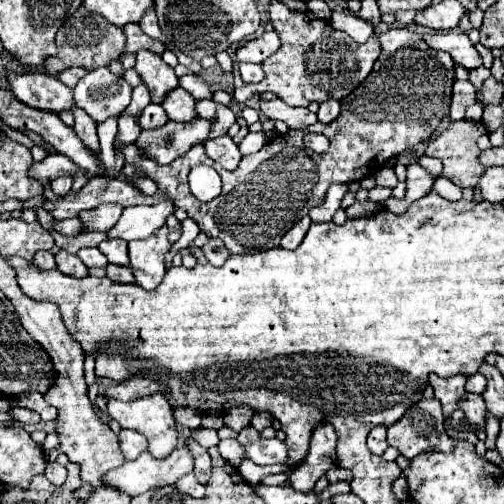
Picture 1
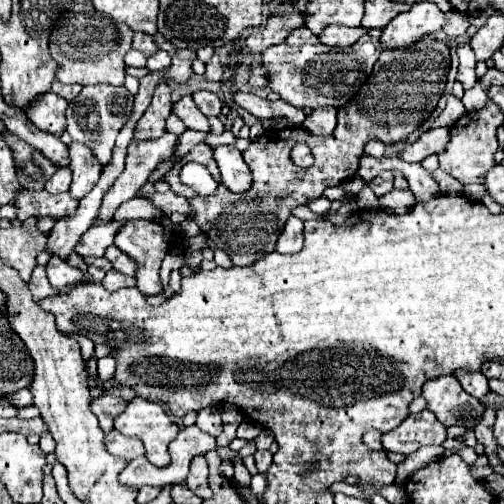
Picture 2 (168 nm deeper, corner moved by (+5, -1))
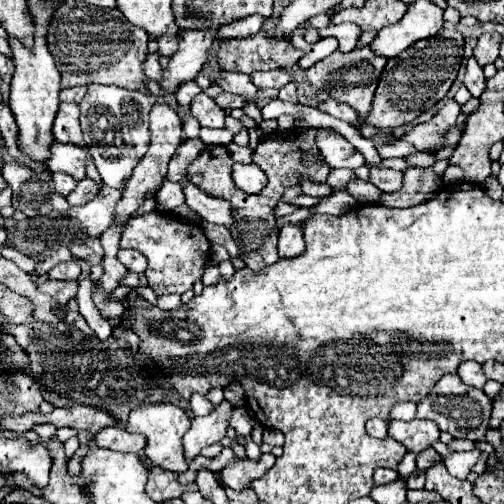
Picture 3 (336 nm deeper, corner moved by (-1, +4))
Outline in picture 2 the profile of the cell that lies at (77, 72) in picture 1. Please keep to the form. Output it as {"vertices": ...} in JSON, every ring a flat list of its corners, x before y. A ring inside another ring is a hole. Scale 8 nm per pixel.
{"vertices":[[54,81,52,83,52,91,58,95,58,97,62,97,62,99,66,99,66,101,72,101,78,93,80,93,80,85,64,85,64,83,60,83,60,81]]}

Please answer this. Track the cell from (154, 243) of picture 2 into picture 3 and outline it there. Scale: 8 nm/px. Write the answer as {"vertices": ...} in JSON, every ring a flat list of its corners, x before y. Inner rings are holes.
{"vertices":[[148,212,136,216,128,222,126,230,122,232,120,248,134,248,148,258,148,286,158,294,184,294,192,290,192,284,200,280,204,272,204,264,210,256,210,244,198,224,190,224,178,220,174,214,168,212]]}

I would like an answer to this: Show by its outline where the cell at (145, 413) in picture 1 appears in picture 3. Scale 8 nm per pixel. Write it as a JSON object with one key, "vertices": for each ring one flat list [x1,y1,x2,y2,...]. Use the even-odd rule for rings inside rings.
{"vertices":[[158,402,158,404,142,404,134,408,126,420,126,430,128,432,140,432,146,436,146,456,152,460,152,464,172,470,172,472,184,472,188,470,188,462,182,452,182,436,190,428,190,418,186,412,170,402]]}

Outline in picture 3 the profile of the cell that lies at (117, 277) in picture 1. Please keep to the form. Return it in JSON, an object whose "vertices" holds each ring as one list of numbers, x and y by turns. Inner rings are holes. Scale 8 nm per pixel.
{"vertices":[[128,272,120,284,128,286,128,288,138,288,138,286,146,286,146,276,144,274,136,274,136,272]]}

